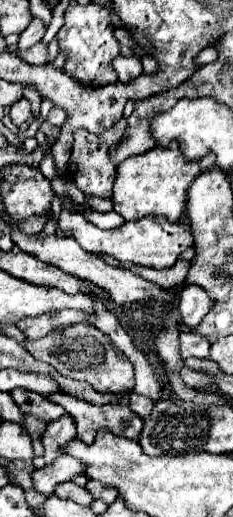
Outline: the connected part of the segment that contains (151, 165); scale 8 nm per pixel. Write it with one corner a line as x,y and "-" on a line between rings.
170,144
166,148
158,146
148,150
146,154
130,156
126,162
118,166
118,176
114,182
114,210
124,220
140,220
150,214
162,214
170,222
180,222
186,216
186,194
198,174
212,168
212,156
204,160
186,160
178,148
178,144

